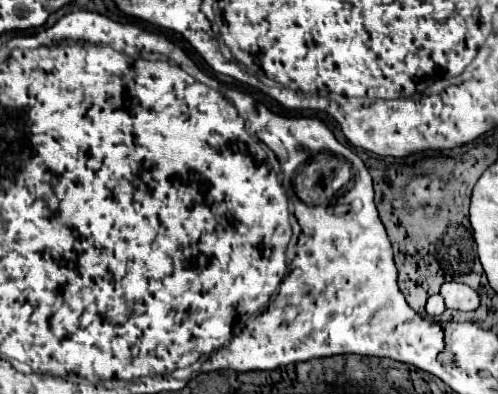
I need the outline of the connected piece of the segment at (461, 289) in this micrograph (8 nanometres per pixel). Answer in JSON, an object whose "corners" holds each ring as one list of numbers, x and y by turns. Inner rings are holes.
{"corners":[[444,283,440,289,440,295,444,297,444,303,448,309,456,309,456,311,474,311,480,307,480,295,464,285,464,283]]}

